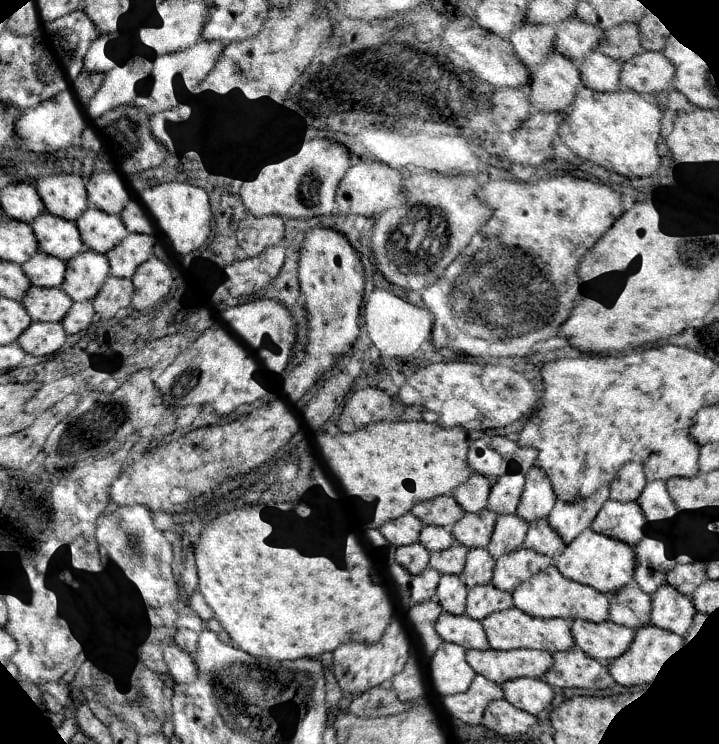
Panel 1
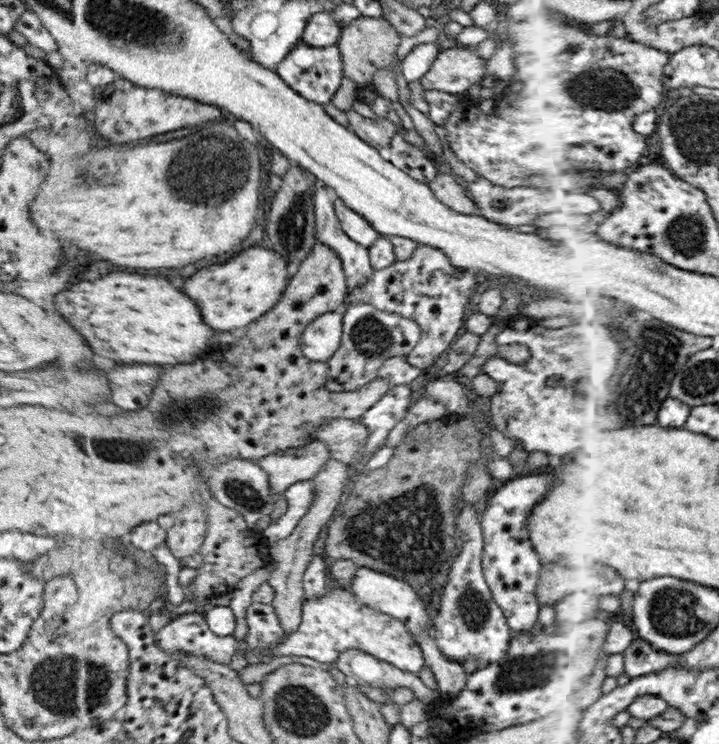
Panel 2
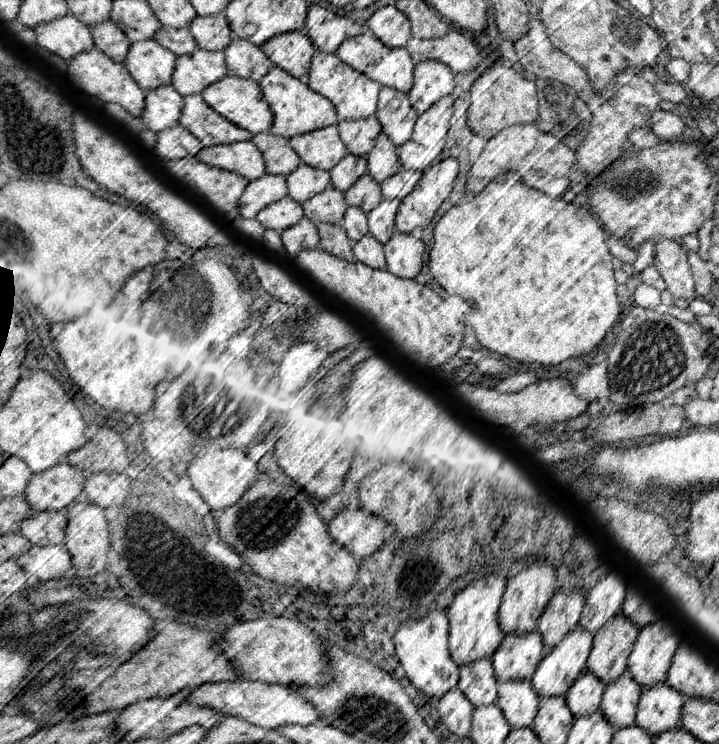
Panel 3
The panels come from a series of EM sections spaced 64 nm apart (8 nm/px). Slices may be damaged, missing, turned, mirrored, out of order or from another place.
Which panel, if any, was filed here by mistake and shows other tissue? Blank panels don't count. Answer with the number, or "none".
2

